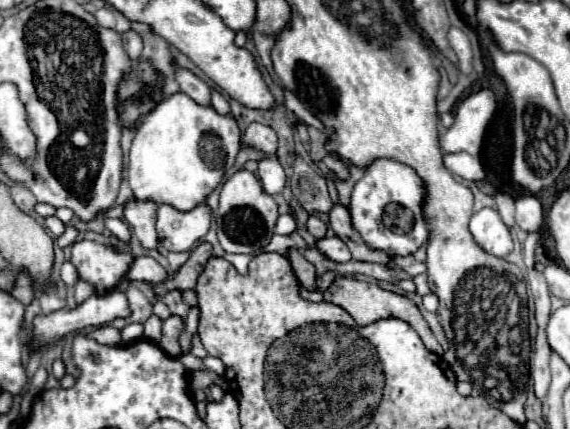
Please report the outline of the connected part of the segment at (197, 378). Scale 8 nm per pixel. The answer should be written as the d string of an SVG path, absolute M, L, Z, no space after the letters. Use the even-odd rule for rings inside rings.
M190 371L190 385L198 387L198 389L206 389L212 383L218 383L224 391L226 391L226 383L220 375L212 373L212 371Z

